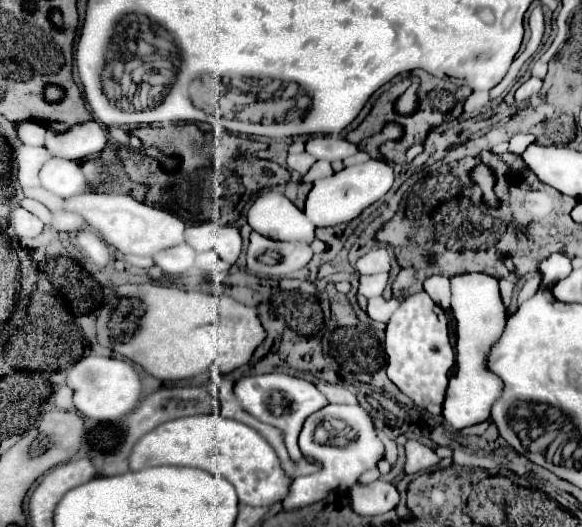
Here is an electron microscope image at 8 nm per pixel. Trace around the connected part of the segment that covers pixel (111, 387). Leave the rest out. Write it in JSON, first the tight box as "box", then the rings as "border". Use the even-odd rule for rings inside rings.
{"box":[68,357,142,421],"border":[[[84,357],[68,373],[68,387],[74,387],[76,409],[96,421],[118,421],[120,417],[132,413],[142,397],[140,375],[130,361],[112,357]]]}

